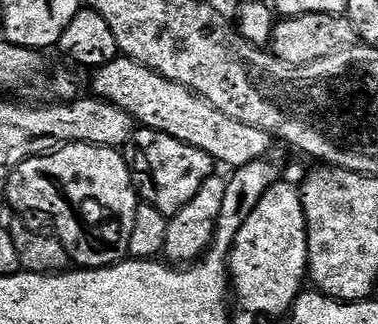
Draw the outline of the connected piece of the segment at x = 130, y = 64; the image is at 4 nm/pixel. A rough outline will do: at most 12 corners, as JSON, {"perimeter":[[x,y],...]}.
{"perimeter":[[118,56],[92,93],[138,127],[236,168],[275,145],[185,86]]}

